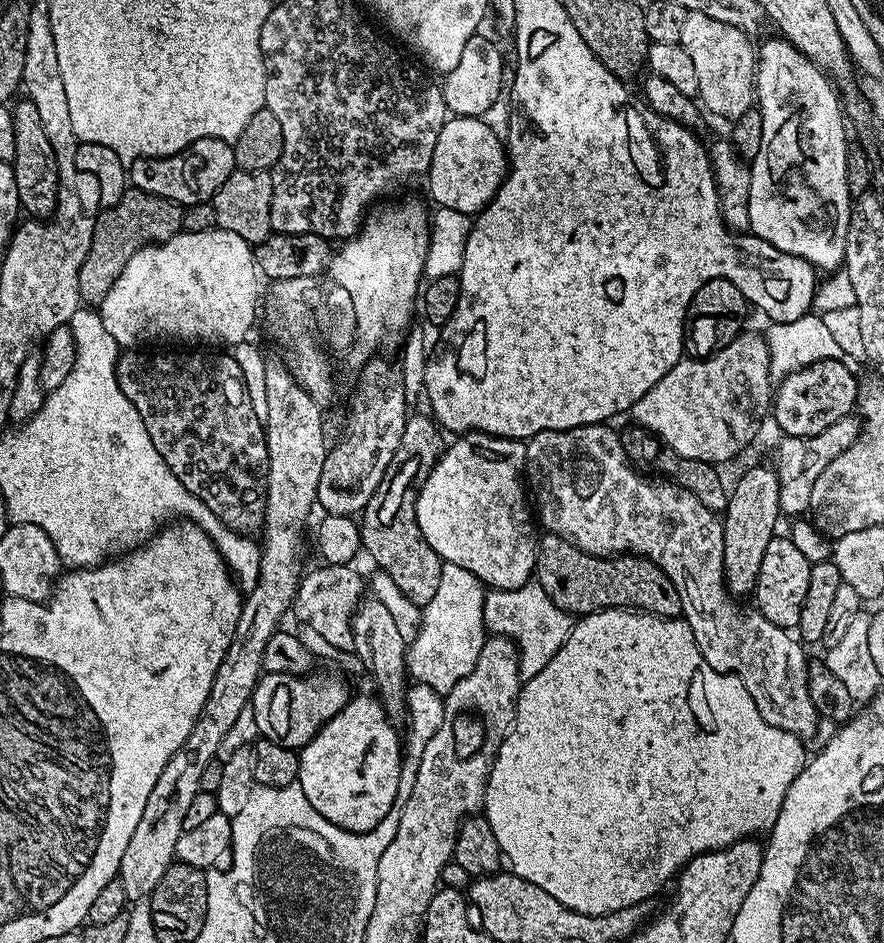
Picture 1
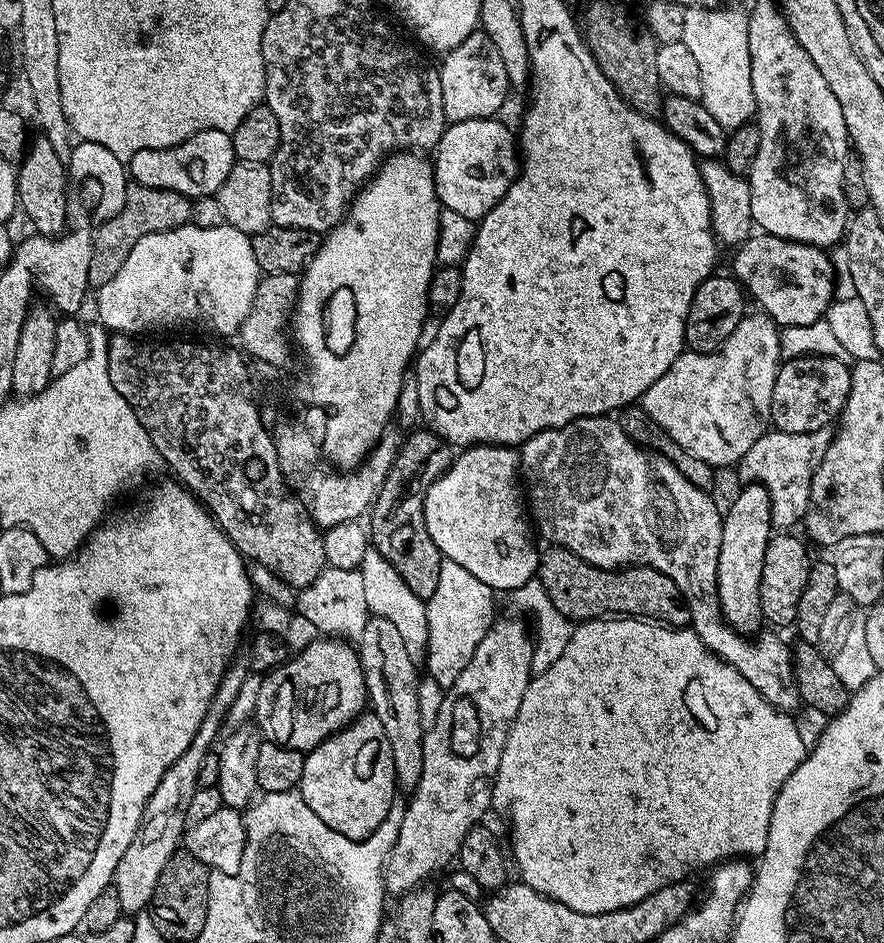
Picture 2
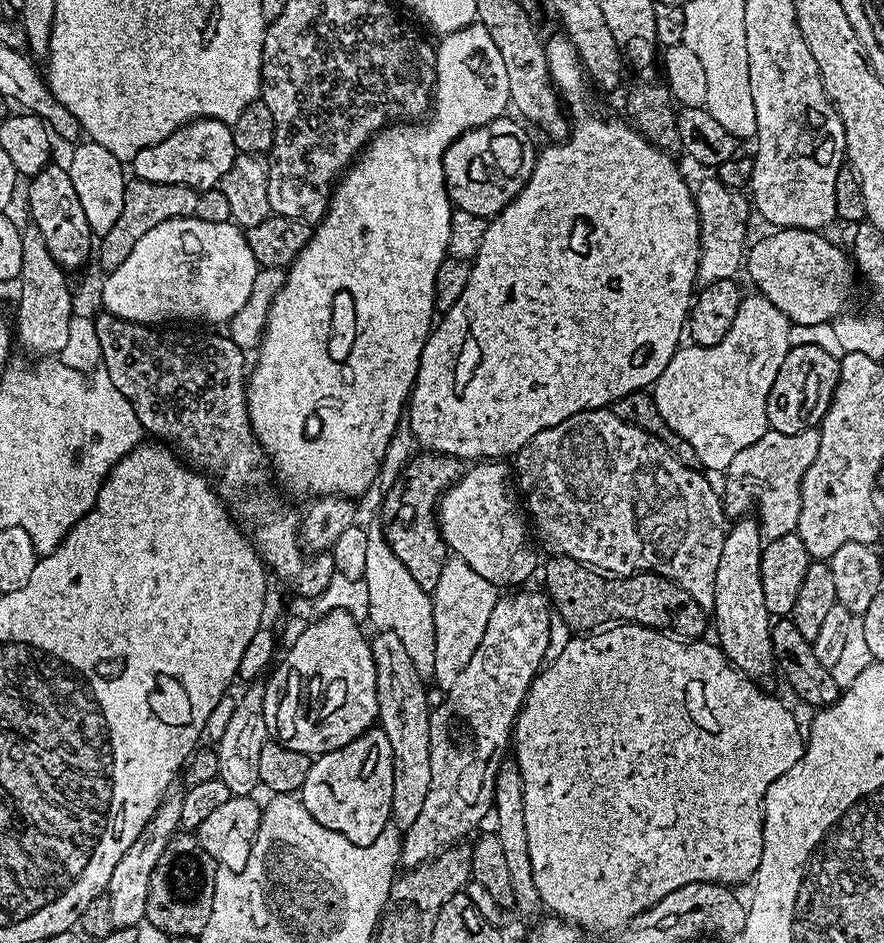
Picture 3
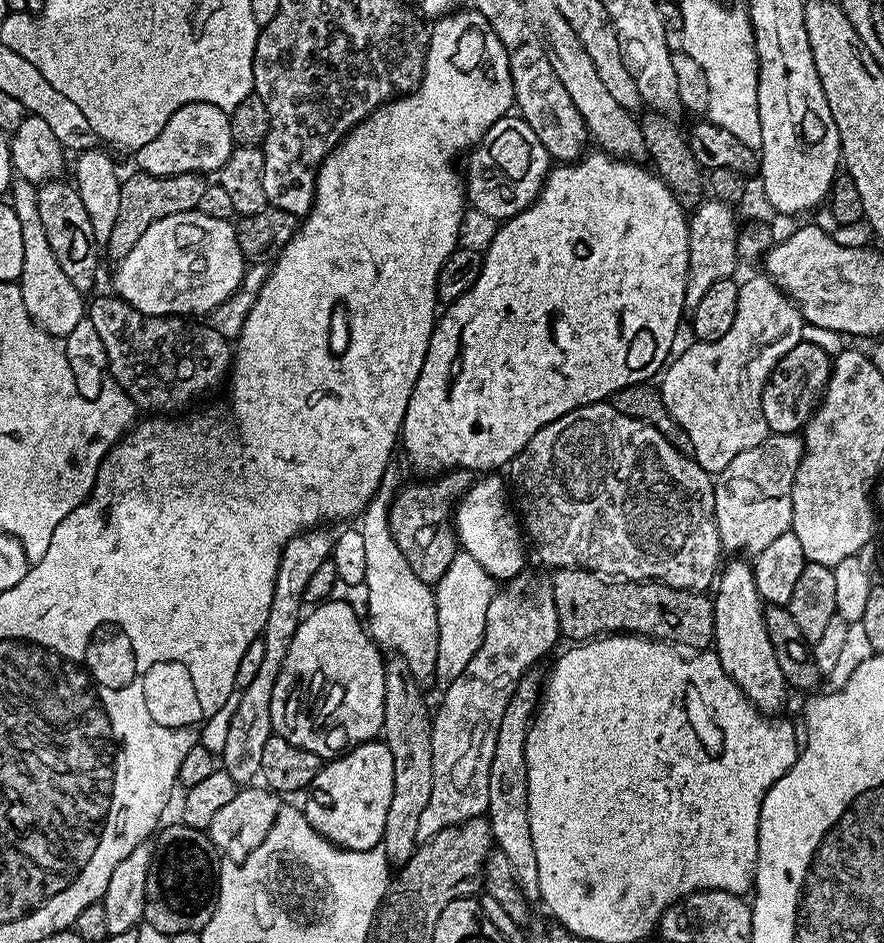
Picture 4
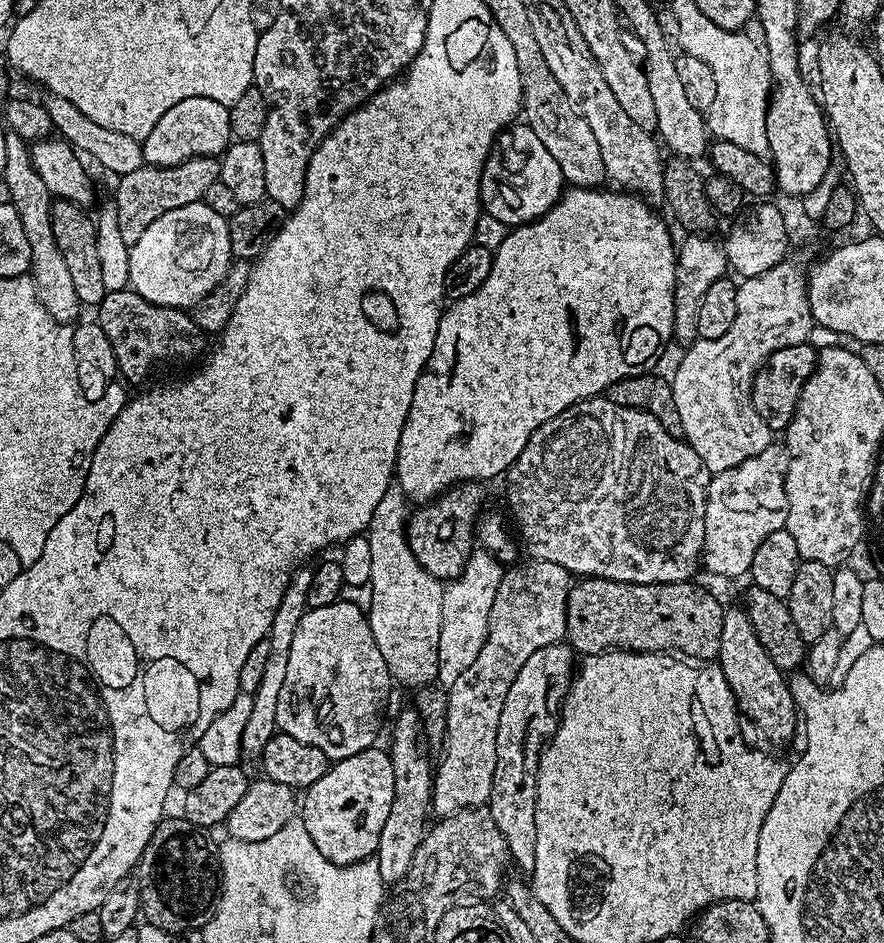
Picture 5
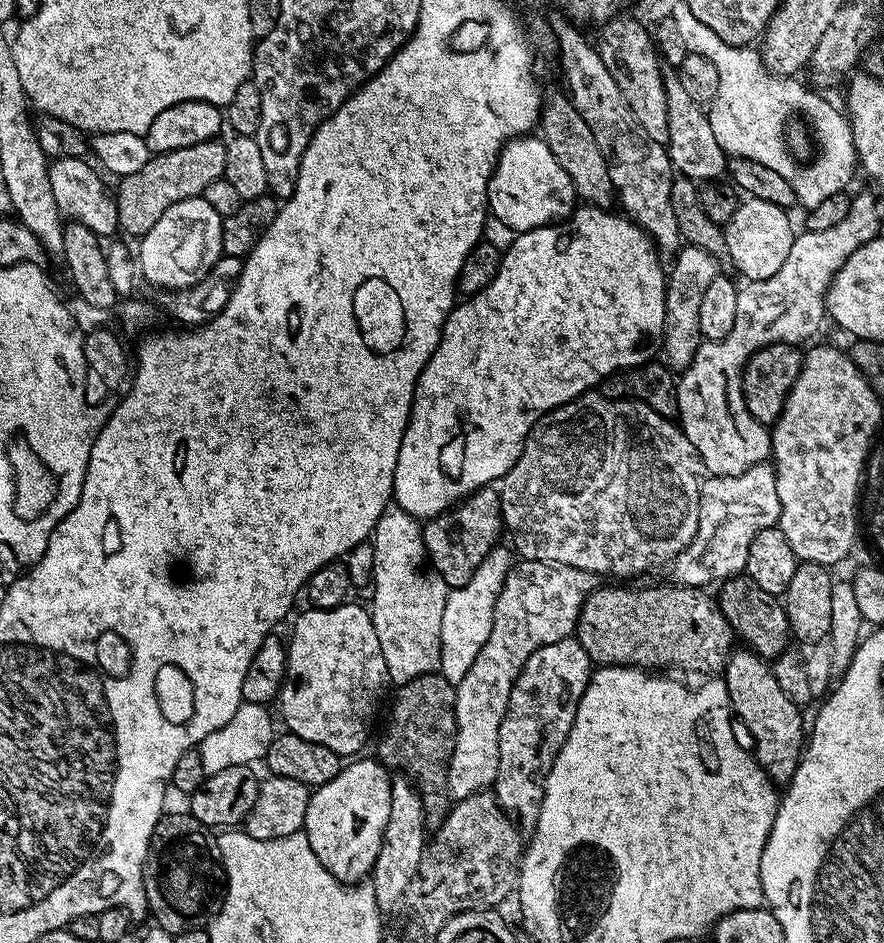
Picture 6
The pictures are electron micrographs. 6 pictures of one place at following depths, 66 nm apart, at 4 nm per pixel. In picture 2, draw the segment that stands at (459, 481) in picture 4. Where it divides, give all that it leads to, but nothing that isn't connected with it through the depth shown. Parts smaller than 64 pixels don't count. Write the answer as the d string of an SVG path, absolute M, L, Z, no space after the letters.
M412 430L403 437L396 449L396 461L392 463L388 477L372 501L370 517L370 544L402 574L402 582L418 594L418 598L427 601L438 587L440 561L442 559L434 538L426 530L424 517L424 495L431 484L452 465L454 459L453 445L445 444L431 430Z

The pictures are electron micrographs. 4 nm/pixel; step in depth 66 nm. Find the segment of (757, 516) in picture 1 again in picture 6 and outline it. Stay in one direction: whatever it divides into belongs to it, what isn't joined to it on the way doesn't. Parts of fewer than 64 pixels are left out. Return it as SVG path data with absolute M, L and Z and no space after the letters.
M747 646L733 651L725 664L722 679L732 710L737 721L744 723L746 731L752 735L751 747L760 769L777 786L787 786L794 778L796 767L800 765L802 749L806 744L806 720L800 717L800 708L788 697L786 689L780 685L778 677L772 673L773 666Z

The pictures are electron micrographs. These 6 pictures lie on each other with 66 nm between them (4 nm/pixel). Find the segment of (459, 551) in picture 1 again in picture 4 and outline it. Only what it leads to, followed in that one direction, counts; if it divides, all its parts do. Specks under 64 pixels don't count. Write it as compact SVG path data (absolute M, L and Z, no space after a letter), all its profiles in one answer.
M485 475L483 477L484 484L480 484L480 482L473 483L472 487L460 497L454 508L454 527L456 529L457 541L463 542L463 551L468 552L470 556L486 570L486 574L492 576L495 581L503 582L512 580L519 572L525 571L524 544L526 548L526 540L522 535L521 521L518 519L513 505L510 503L509 497L507 500L507 498L500 493L503 488L506 488L505 481L503 484L496 476L499 475Z

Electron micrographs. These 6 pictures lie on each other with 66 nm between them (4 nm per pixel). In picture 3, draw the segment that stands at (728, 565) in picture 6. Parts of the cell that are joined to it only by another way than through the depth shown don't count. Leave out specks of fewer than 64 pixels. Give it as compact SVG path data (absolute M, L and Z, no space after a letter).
M811 428L798 434L769 431L754 446L746 446L735 456L723 473L722 503L729 517L740 518L751 504L756 504L760 531L768 540L796 532L798 514L802 514L802 478L810 470L810 462L818 455L820 429Z

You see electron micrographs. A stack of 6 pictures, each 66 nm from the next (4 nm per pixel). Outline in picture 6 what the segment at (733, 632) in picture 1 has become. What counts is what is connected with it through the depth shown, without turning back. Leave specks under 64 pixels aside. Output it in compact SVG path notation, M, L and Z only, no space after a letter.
M589 390L583 396L558 406L553 412L547 412L533 426L518 462L514 462L514 466L498 484L504 527L507 535L512 535L511 547L525 560L541 560L551 564L574 566L578 570L595 572L601 577L640 576L643 572L650 571L651 568L660 568L663 564L664 567L671 565L676 555L686 550L686 546L694 538L698 530L700 485L705 472L706 469L700 461L698 450L694 450L690 438L686 438L683 428L675 419L658 414L650 410L650 406L637 400L611 400L600 395L599 391Z

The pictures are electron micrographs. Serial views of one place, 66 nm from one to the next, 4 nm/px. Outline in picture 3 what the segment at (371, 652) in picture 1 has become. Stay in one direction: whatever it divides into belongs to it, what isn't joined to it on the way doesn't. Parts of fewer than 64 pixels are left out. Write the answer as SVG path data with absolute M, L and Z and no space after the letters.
M377 631L371 637L374 666L377 670L378 726L390 738L394 766L394 794L391 823L403 830L414 826L430 790L430 711L426 681L414 670L406 646L393 632Z

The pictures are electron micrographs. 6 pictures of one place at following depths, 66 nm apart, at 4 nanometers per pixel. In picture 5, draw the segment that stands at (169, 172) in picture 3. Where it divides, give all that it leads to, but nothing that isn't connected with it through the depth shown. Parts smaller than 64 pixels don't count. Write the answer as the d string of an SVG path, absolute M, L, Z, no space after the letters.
M185 102L166 110L166 114L158 118L158 126L154 126L147 140L143 141L147 163L167 166L181 164L189 156L219 157L230 143L228 117L221 112L221 105L211 102Z

